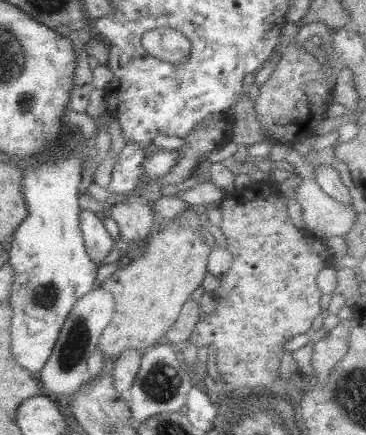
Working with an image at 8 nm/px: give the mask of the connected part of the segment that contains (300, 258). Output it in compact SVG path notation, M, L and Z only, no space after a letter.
M272 188L268 196L262 198L258 198L251 190L226 194L220 200L220 228L226 237L228 250L234 256L232 268L218 278L220 288L212 292L217 302L215 312L198 321L189 340L178 347L184 350L192 343L196 348L204 346L208 351L216 352L218 370L224 382L232 384L234 388L255 388L262 394L271 391L272 382L280 375L280 357L286 351L283 347L285 342L297 334L308 332L312 321L320 316L323 294L316 284L316 277L332 261L332 255L323 247L321 238L294 226L286 208L288 198Z

